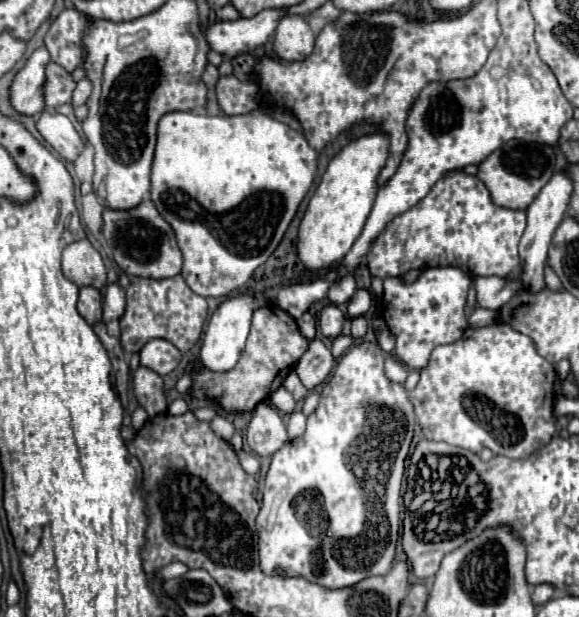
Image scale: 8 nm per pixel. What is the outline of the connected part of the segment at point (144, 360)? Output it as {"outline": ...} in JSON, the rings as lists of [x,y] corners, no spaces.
{"outline":[[[166,339],[148,341],[140,351],[140,365],[156,371],[158,375],[168,375],[170,371],[174,371],[180,359],[182,353]]]}

